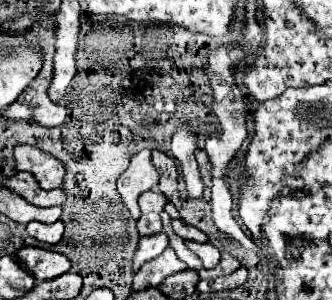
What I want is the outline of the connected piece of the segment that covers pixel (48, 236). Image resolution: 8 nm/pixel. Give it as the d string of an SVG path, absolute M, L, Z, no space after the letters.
M57 220L53 224L39 224L39 222L29 222L27 232L31 238L47 244L57 244L63 234L63 222Z

